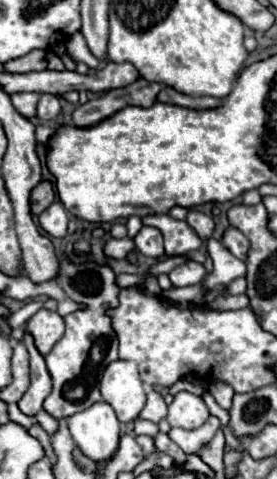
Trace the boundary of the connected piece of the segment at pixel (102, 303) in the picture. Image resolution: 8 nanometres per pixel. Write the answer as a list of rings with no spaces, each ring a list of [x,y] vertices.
[[[69,260],[61,262],[57,284],[63,292],[75,300],[83,302],[87,308],[65,316],[65,334],[45,356],[47,370],[53,378],[53,390],[43,402],[43,410],[55,420],[67,420],[75,412],[85,410],[87,406],[101,400],[99,380],[107,364],[117,360],[117,334],[111,328],[111,318],[105,314],[107,308],[117,306],[119,288],[115,284],[115,274],[107,264],[95,264],[87,260],[83,264],[73,264]]]

